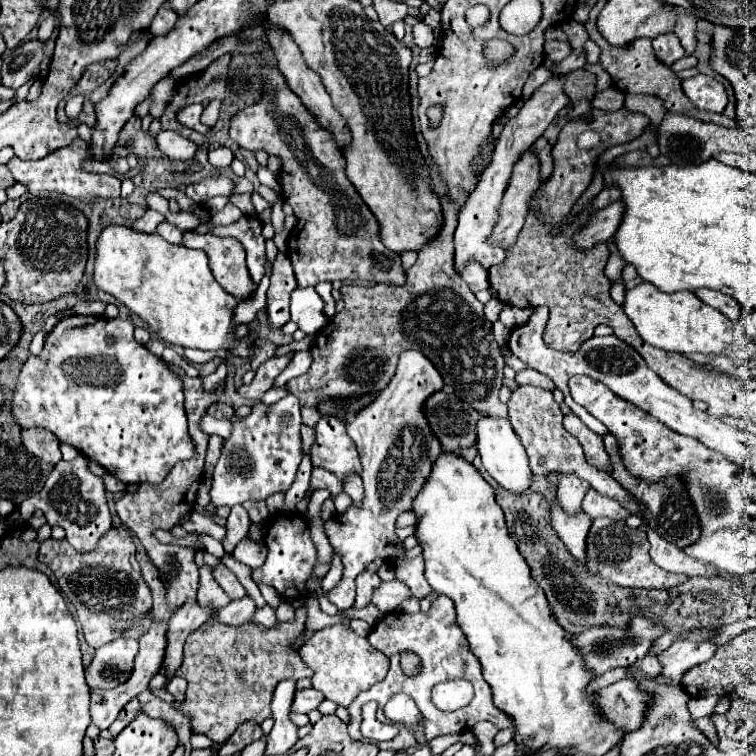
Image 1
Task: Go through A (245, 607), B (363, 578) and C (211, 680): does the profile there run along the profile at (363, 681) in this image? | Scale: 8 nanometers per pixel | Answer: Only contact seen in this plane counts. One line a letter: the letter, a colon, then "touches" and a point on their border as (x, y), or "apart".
A: apart
B: apart
C: touches (306, 664)

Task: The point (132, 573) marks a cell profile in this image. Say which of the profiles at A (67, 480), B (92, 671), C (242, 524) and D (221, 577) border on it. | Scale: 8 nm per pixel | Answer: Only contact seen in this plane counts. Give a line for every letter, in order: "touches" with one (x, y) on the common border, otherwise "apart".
A: touches (91, 548)
B: touches (106, 642)
C: apart
D: apart

